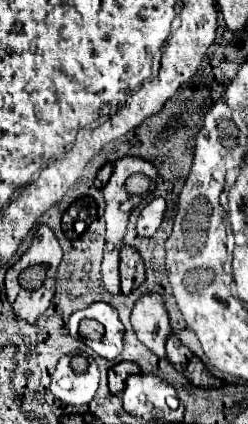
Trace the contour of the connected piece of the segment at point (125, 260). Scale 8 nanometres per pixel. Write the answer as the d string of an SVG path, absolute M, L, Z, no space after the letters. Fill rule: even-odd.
M123 246L121 248L121 294L131 294L145 282L145 268L141 256L135 248Z

